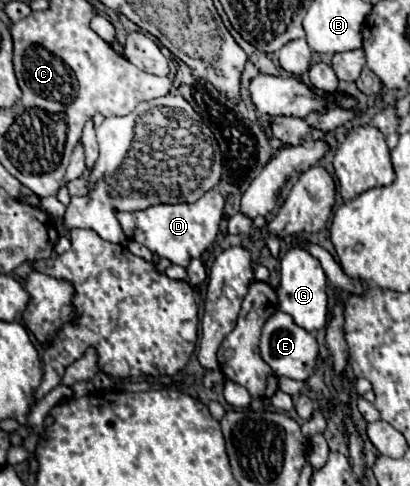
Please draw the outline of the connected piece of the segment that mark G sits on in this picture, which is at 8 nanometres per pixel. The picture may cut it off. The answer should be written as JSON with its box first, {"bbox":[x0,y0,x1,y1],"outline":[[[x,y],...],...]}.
{"bbox":[278,246,328,330],"outline":[[[302,246],[290,248],[280,260],[280,288],[278,288],[278,308],[294,318],[294,322],[308,330],[320,330],[328,322],[328,278],[318,262],[308,250]]]}

